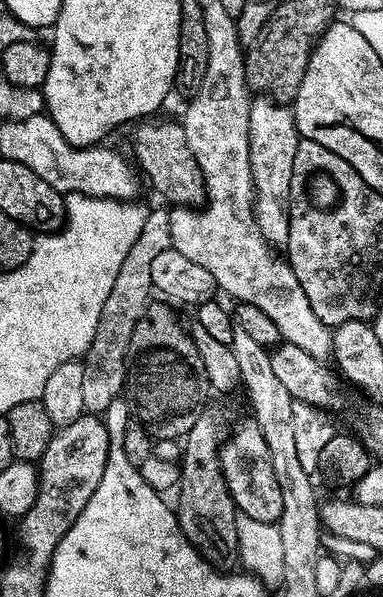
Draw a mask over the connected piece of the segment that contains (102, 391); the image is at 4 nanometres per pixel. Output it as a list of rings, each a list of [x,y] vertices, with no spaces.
[[[149,210],[146,221],[140,225],[140,233],[131,243],[130,252],[123,257],[120,270],[116,271],[114,285],[108,289],[106,301],[100,306],[98,325],[93,328],[92,339],[83,356],[82,403],[87,414],[102,415],[110,402],[123,394],[130,335],[150,301],[148,294],[154,288],[150,277],[150,265],[158,253],[171,248],[168,211]]]

